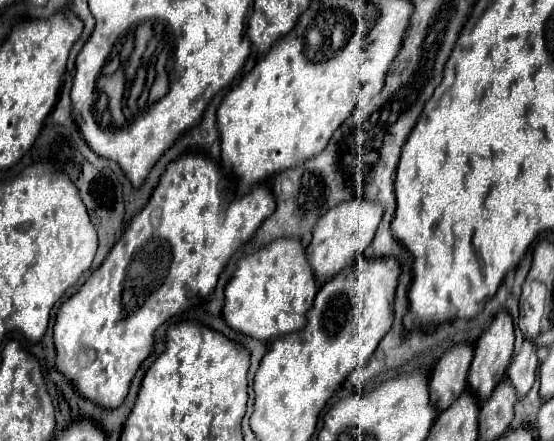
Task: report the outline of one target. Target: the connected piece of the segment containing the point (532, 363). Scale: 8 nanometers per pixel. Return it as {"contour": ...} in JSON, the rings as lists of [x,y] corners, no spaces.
{"contour":[[[524,341],[522,351],[512,359],[506,375],[516,389],[518,399],[522,399],[534,385],[538,371],[538,355],[536,355],[536,345],[530,341]]]}

